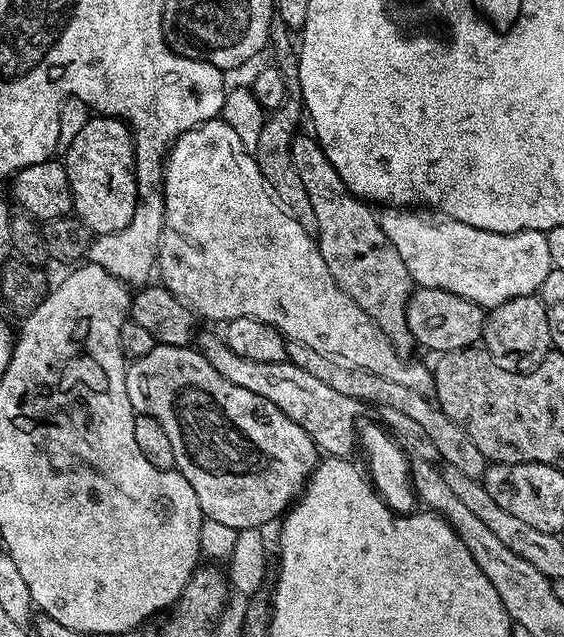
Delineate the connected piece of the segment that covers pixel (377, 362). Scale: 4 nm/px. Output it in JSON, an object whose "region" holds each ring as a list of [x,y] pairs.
{"region":[[[222,118],[205,122],[193,130],[185,130],[185,134],[181,134],[172,144],[163,166],[165,230],[157,265],[157,276],[163,279],[160,280],[162,287],[169,289],[178,300],[183,301],[202,319],[204,316],[207,320],[226,322],[233,318],[257,318],[276,328],[287,340],[301,342],[301,346],[310,346],[313,350],[317,350],[317,354],[325,354],[342,363],[350,364],[352,368],[360,368],[369,374],[377,374],[381,378],[390,378],[392,382],[398,382],[401,386],[409,386],[409,390],[430,393],[433,388],[432,369],[428,365],[426,368],[419,360],[407,360],[411,358],[399,353],[393,346],[393,342],[389,342],[389,338],[385,338],[383,331],[376,326],[375,320],[369,318],[369,314],[365,314],[365,310],[361,310],[361,306],[357,306],[357,302],[353,302],[353,298],[349,298],[349,294],[345,294],[341,286],[337,286],[333,274],[329,274],[329,266],[325,266],[325,258],[321,258],[316,237],[303,229],[301,222],[297,222],[297,218],[290,216],[286,208],[275,199],[271,187],[265,182],[265,174],[261,174],[257,166],[254,155],[249,151],[248,145],[246,148],[243,144],[246,144],[244,137],[239,136],[237,130],[233,130],[233,126],[229,126]]]}

